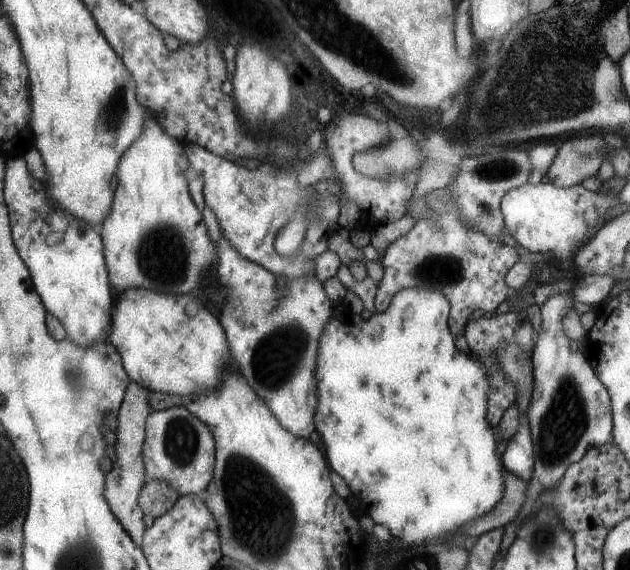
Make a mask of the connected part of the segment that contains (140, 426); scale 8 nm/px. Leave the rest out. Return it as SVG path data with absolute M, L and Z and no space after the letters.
M129 380L121 409L115 412L117 427L114 433L116 436L113 450L114 458L112 458L112 468L106 473L103 494L105 502L109 504L110 511L117 518L117 522L125 528L130 538L138 543L138 546L141 546L140 540L142 540L144 533L143 513L138 506L138 494L144 486L144 480L148 480L146 472L144 472L144 462L142 462L142 444L145 436L145 422L149 412L148 390Z

